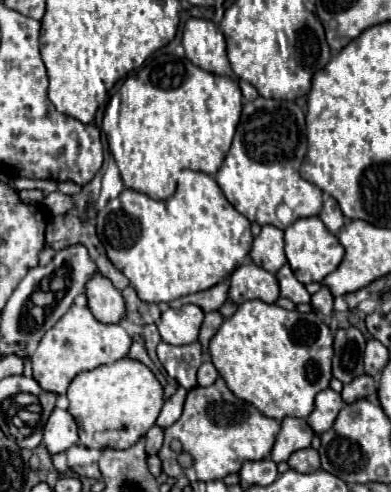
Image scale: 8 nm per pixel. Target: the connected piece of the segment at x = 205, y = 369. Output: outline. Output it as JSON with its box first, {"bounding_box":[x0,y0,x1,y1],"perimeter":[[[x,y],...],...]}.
{"bounding_box":[197,360,217,386],"perimeter":[[[205,360],[205,362],[201,364],[199,372],[197,372],[197,382],[199,382],[201,386],[211,386],[215,380],[217,380],[217,368],[213,366],[211,360]]]}

